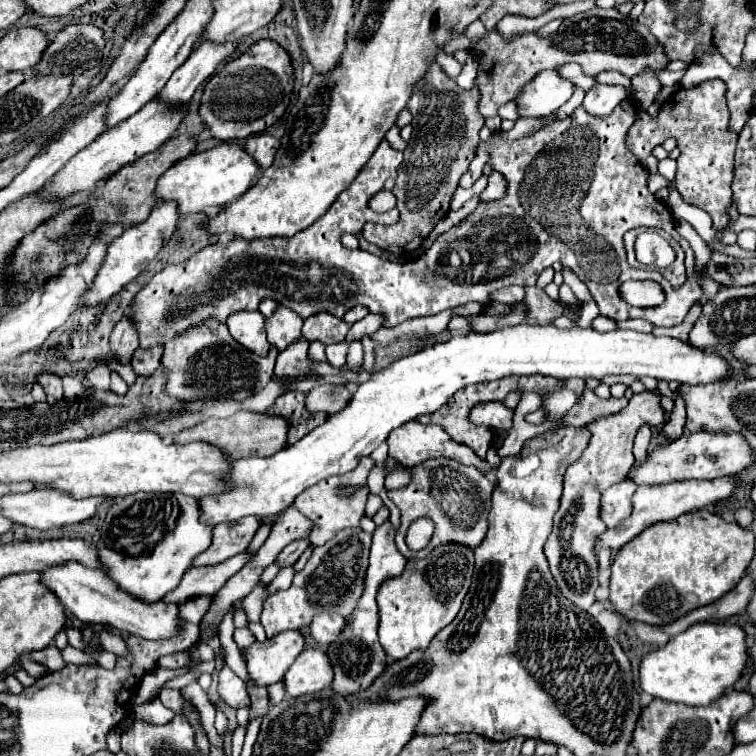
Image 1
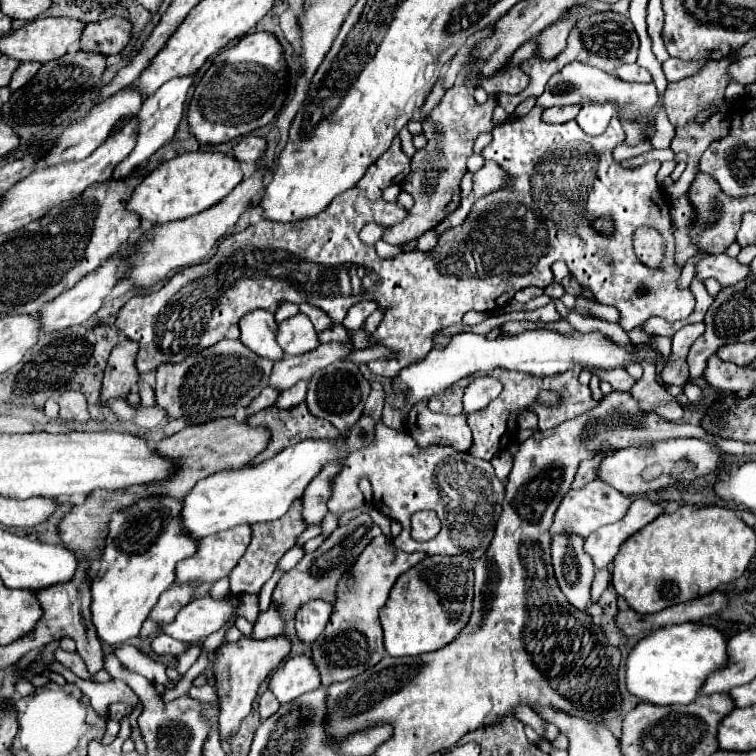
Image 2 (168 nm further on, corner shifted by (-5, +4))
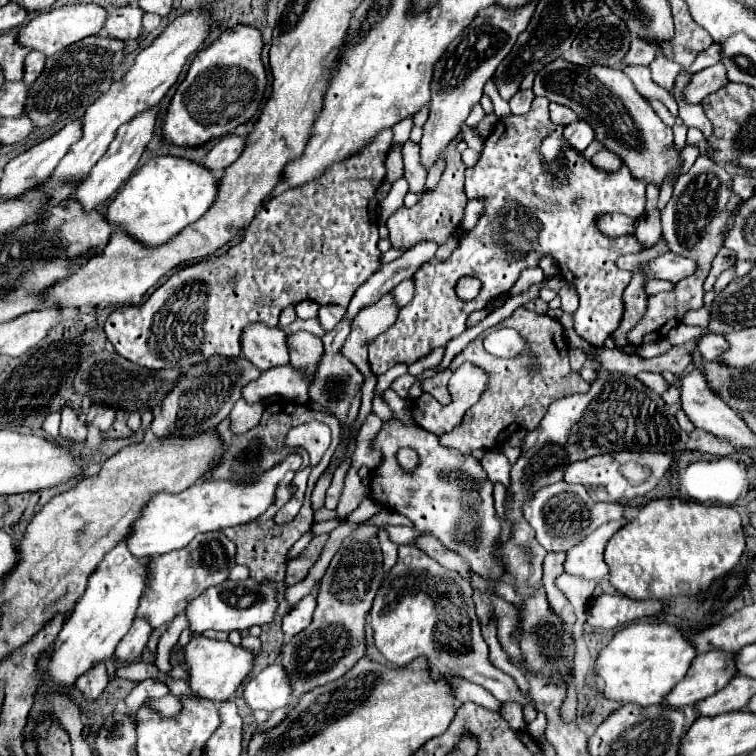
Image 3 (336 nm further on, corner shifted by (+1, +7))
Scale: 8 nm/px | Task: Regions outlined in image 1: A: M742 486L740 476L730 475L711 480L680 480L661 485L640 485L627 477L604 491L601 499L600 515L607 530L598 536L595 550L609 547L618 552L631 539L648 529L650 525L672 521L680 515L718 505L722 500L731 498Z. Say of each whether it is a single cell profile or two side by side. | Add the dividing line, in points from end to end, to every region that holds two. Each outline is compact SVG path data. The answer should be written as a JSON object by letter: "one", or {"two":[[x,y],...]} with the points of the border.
{"A":{"two":[[637,486],[631,496],[632,509],[629,515],[616,526],[607,528]]}}

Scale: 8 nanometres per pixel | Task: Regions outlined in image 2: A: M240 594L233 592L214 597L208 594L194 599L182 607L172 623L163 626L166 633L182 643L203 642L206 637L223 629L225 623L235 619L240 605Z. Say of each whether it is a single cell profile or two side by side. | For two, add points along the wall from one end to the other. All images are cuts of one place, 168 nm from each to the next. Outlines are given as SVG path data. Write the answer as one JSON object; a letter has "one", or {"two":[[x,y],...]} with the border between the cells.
{"A":"one"}

